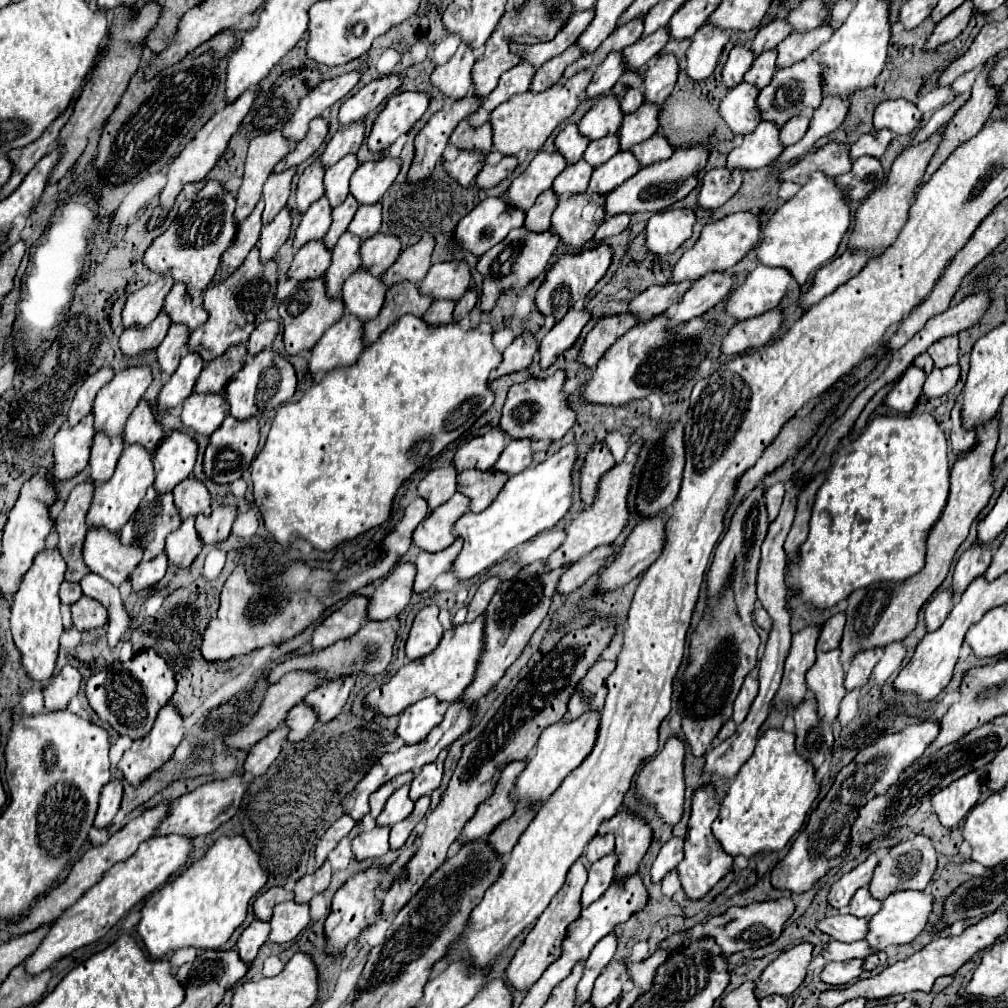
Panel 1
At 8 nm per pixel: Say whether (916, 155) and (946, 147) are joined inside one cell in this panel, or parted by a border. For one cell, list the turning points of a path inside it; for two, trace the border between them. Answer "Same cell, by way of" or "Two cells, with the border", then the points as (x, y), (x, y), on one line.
Two cells, with the border (924, 183), (924, 177), (929, 162), (931, 162), (931, 158), (935, 155), (936, 149), (939, 148), (940, 141), (943, 141), (945, 128)

